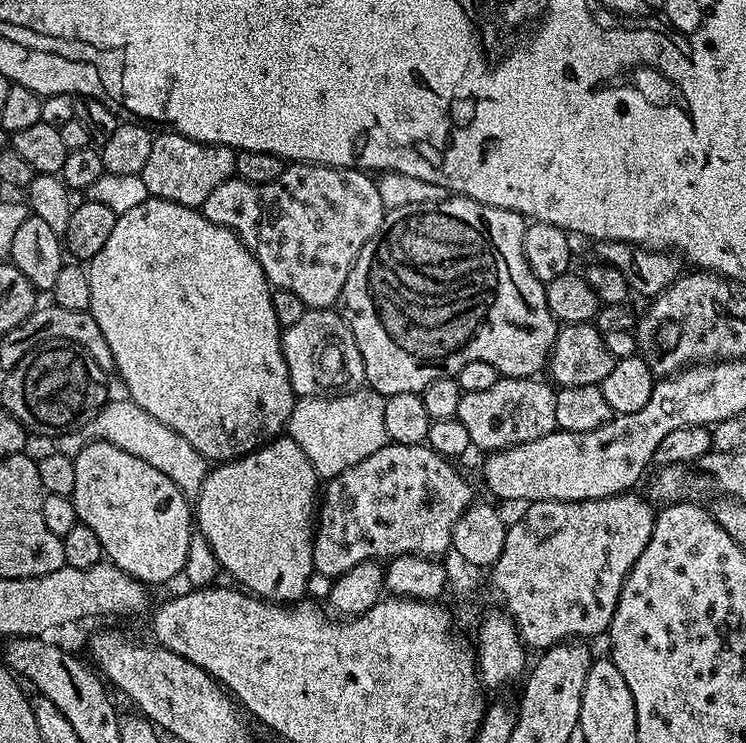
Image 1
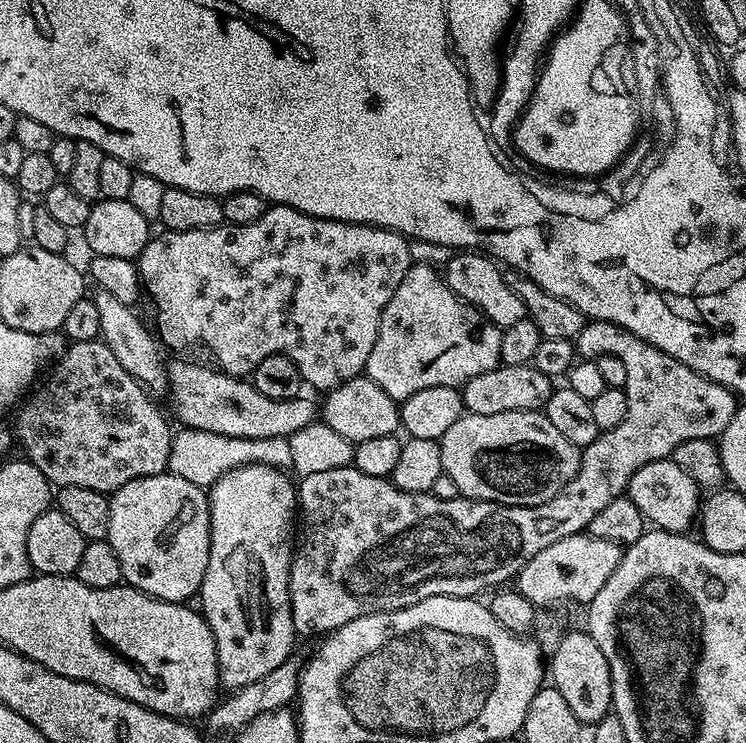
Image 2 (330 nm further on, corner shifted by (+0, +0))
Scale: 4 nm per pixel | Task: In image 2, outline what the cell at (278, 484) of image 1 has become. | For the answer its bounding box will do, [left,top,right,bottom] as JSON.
[198,464,298,690]

